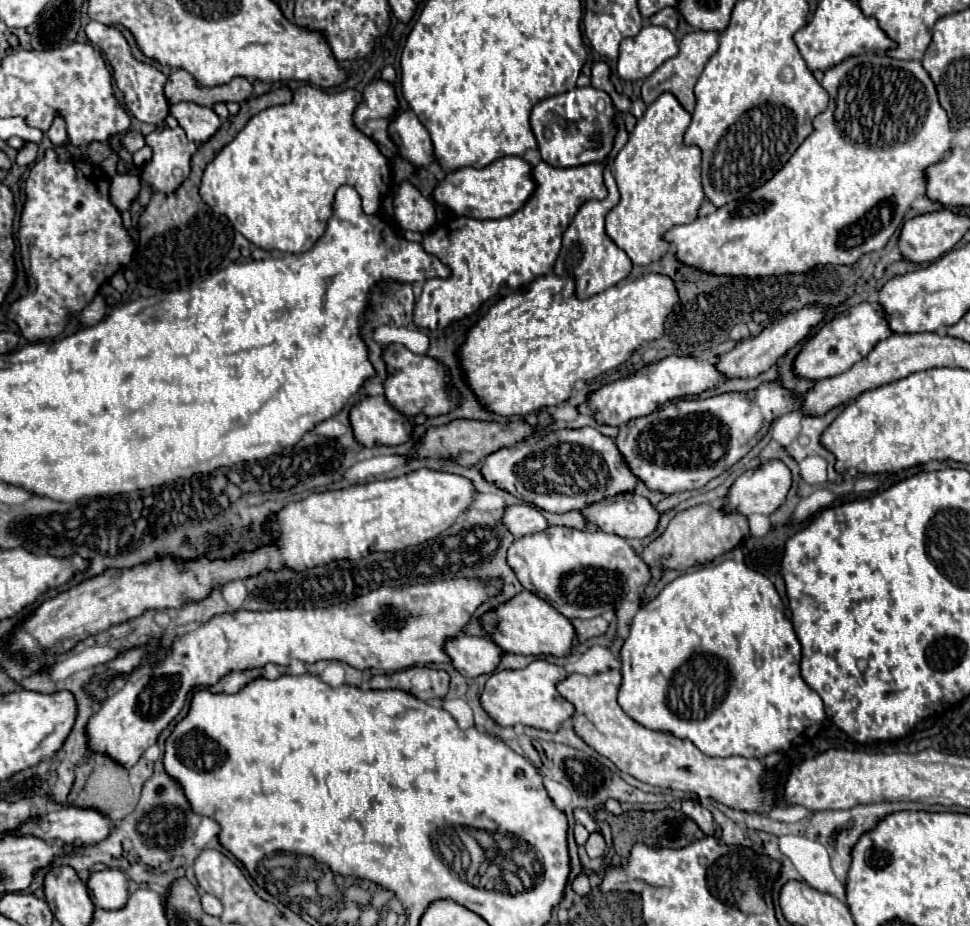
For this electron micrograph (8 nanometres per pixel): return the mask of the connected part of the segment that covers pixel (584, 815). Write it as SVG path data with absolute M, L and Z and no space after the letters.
M574 809L574 819L576 819L578 823L582 823L588 831L600 831L600 829L598 829L598 825L596 825L596 821L590 817L590 813L588 813L588 811Z

